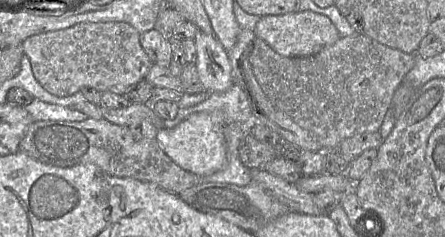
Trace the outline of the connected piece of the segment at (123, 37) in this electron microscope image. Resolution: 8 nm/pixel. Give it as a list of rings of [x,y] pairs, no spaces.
[[[83,22],[29,36],[21,45],[30,60],[35,79],[45,90],[61,97],[72,95],[84,87],[124,95],[131,86],[146,78],[153,65],[140,44],[140,33],[125,22]]]

